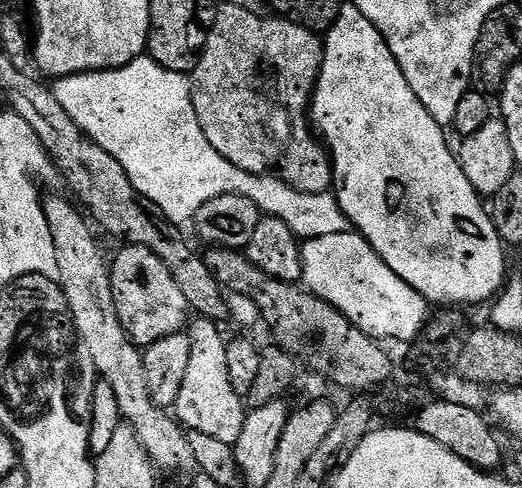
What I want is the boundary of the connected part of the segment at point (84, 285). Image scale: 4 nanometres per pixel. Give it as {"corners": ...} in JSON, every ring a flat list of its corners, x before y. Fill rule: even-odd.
{"corners":[[51,195,48,199,46,196,42,204,45,221,53,237,55,275,59,287,69,301,78,342,89,349,98,378,111,386,113,393,117,393,119,414,125,420,126,426,135,430,137,441,141,441,152,464,160,472,171,471,178,465,179,459,187,459,189,455,184,428,164,408,158,407,151,400,140,348,123,331,115,312,115,303,111,299,108,260,103,260,103,251,91,232,92,224,85,218,84,212,70,198,67,199]]}

